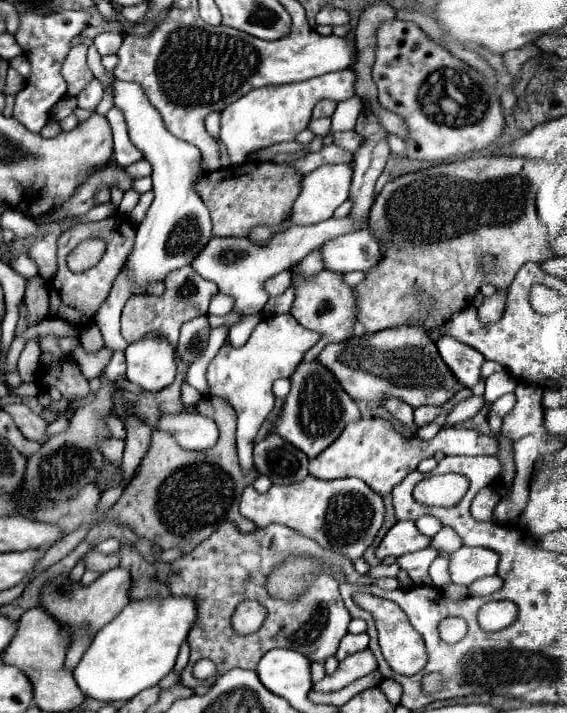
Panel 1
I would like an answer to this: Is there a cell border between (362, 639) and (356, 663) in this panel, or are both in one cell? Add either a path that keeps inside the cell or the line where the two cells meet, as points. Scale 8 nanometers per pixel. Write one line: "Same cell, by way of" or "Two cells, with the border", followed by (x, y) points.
Two cells, with the border (339, 662), (342, 662), (344, 659), (347, 659), (347, 656), (351, 656), (352, 653), (368, 649)

